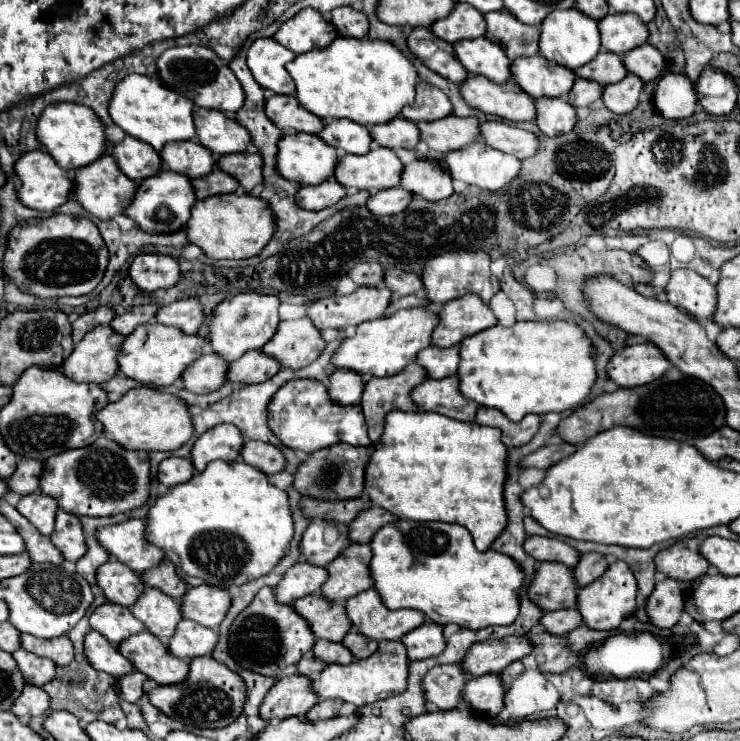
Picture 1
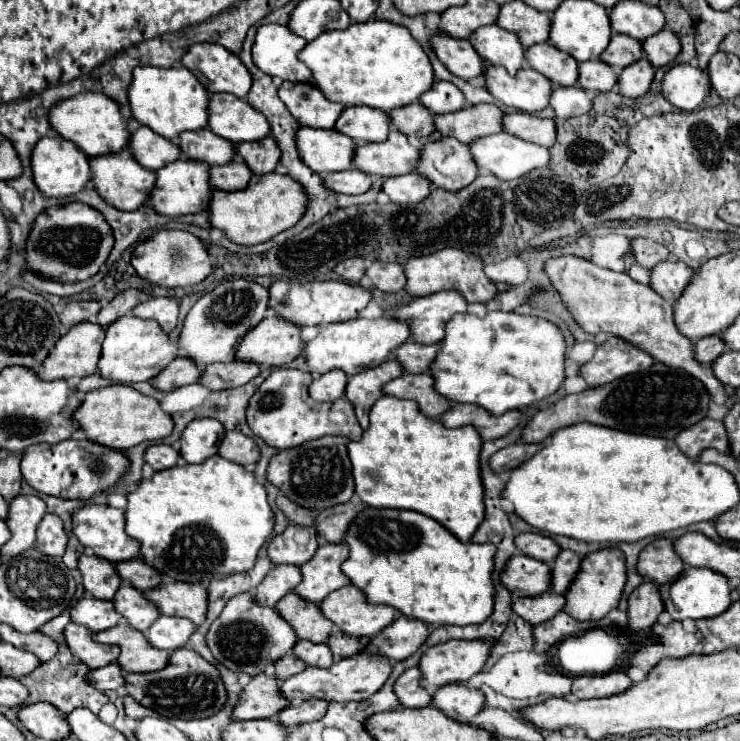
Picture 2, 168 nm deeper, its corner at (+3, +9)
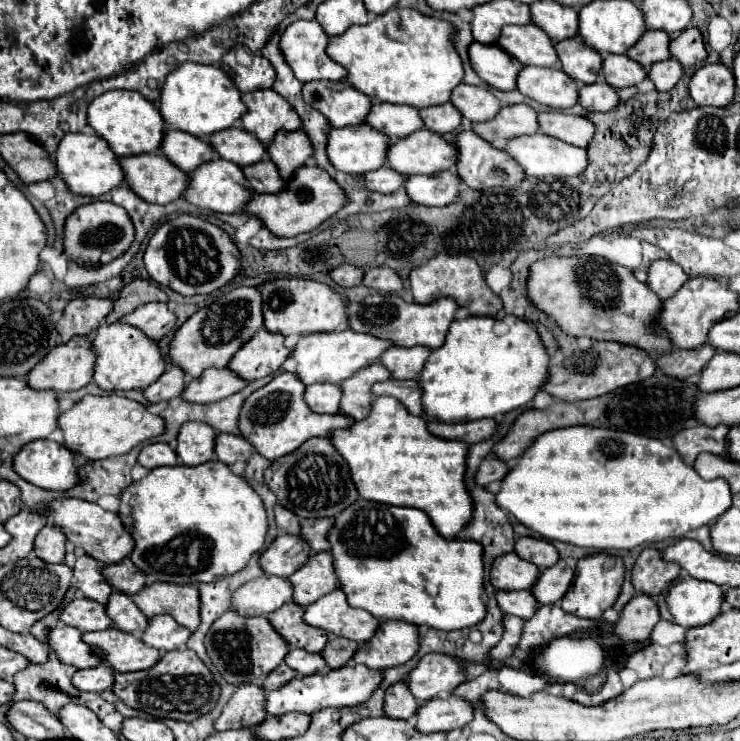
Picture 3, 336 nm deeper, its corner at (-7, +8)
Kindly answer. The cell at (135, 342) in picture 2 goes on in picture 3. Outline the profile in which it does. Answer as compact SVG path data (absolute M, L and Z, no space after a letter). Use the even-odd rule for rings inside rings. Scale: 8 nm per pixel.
M103 324L93 334L93 354L95 354L95 372L93 380L101 390L133 390L147 388L163 374L167 362L163 360L155 340L147 338L141 330L129 324Z

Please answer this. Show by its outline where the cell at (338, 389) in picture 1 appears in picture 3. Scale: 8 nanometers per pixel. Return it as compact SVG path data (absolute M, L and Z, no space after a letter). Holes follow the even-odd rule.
M311 384L305 388L303 400L317 414L337 414L339 396L341 396L341 390L337 384Z

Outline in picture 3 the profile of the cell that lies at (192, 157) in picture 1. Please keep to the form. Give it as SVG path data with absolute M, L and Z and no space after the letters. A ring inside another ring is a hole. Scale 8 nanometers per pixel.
M231 126L227 130L215 132L209 142L221 158L239 164L241 168L263 160L267 154L265 144L261 144L251 132L241 126Z

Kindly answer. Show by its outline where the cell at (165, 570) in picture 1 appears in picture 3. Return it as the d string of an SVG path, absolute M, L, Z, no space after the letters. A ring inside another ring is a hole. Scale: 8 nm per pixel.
M125 558L119 564L101 566L101 574L107 580L107 584L111 584L111 588L127 596L137 594L145 586L145 574L139 572L139 568L135 568L129 558Z

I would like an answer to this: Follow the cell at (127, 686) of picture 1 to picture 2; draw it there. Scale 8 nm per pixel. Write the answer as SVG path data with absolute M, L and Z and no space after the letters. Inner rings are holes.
M111 663L107 667L93 669L89 673L89 683L99 691L119 689L125 685L125 671L121 671L121 667L117 667L117 663Z

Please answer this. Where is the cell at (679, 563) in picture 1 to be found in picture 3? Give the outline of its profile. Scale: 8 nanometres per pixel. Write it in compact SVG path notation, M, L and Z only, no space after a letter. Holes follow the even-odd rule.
M645 548L633 566L631 582L637 592L657 598L677 578L679 570L679 566L665 562L659 550Z

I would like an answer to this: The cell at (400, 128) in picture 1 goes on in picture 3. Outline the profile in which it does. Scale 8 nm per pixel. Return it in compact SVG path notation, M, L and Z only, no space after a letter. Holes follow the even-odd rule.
M451 102L435 106L435 108L423 108L419 112L421 112L421 118L425 122L425 128L439 132L439 134L455 132L461 124L461 118L463 118Z

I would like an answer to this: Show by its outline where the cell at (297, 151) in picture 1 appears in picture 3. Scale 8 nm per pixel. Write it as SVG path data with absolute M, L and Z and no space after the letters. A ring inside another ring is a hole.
M369 124L331 128L327 156L337 170L363 176L377 170L387 160L389 136L369 128Z

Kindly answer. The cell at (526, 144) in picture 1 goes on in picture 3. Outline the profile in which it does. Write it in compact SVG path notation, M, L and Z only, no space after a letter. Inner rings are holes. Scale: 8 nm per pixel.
M565 112L539 114L539 126L545 134L579 148L587 148L595 136L595 124L591 120L587 120L585 116L573 116Z

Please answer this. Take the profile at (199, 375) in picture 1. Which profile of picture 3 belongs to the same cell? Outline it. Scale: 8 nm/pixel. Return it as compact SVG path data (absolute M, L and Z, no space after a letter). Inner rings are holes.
M167 366L167 370L159 376L159 380L155 380L147 392L143 390L143 396L155 404L161 400L171 400L177 398L185 388L185 374L181 372L181 368L177 366Z

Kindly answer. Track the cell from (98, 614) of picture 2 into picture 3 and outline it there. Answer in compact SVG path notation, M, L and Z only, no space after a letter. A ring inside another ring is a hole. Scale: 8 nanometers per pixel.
M75 598L69 602L59 614L59 620L67 626L79 628L81 632L105 630L111 626L111 618L107 616L105 606L89 598Z

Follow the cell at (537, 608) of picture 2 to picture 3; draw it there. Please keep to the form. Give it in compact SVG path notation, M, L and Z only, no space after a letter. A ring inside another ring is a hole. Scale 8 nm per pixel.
M497 590L495 598L497 598L499 608L505 614L513 614L513 616L519 616L523 620L527 620L539 608L539 604L535 602L535 598L529 590L513 590L513 592Z

